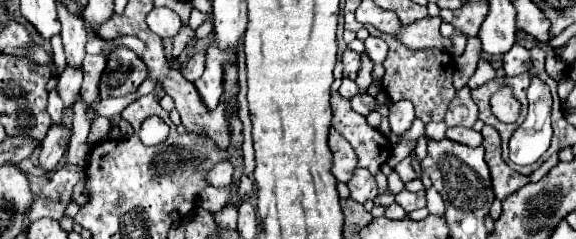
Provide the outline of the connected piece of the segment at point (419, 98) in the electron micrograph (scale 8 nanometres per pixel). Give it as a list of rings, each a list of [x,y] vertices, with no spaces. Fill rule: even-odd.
[[[365,25],[365,27],[371,35],[381,37],[389,45],[389,53],[387,53],[387,59],[383,63],[385,75],[381,79],[381,87],[389,95],[389,99],[395,103],[401,99],[411,99],[415,105],[415,115],[423,123],[443,121],[443,117],[447,113],[447,105],[455,97],[455,89],[451,83],[453,67],[455,67],[453,57],[447,51],[439,51],[439,49],[413,51],[413,49],[405,47],[401,41],[397,41],[395,37],[377,31],[373,25]]]

